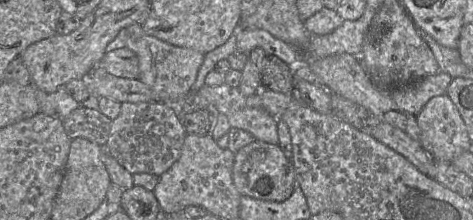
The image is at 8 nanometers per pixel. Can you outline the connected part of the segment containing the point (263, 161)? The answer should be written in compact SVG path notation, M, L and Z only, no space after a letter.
M254 140L235 153L232 177L242 196L275 202L287 200L296 182L292 160L285 156L280 146L259 140Z

